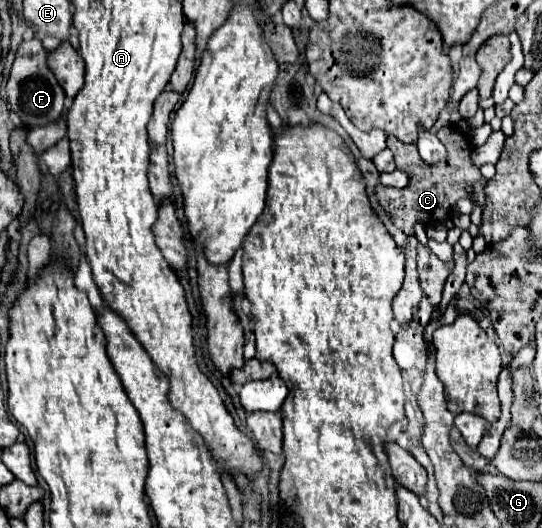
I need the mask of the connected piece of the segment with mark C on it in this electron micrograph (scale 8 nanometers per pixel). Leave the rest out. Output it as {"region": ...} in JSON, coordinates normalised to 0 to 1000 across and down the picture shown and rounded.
{"region":[[[819,239],[819,242],[812,242],[812,265],[815,265],[815,273],[827,284],[827,299],[823,299],[823,307],[815,307],[808,314],[793,314],[793,311],[779,307],[771,284],[768,284],[768,273],[742,273],[727,258],[716,258],[716,265],[712,265],[716,280],[727,292],[731,318],[753,326],[756,348],[749,356],[742,356],[742,360],[734,360],[734,356],[712,356],[712,352],[694,352],[694,371],[697,371],[701,386],[712,394],[712,402],[720,405],[723,420],[745,443],[753,443],[753,447],[764,443],[760,432],[764,432],[768,420],[782,420],[782,424],[812,420],[815,413],[823,413],[827,405],[834,405],[838,386],[849,375],[863,375],[863,364],[860,364],[863,348],[871,348],[875,360],[878,360],[878,371],[875,371],[878,383],[886,390],[893,390],[893,379],[897,379],[893,375],[897,337],[886,330],[886,322],[867,303],[867,288],[875,284],[871,261],[860,258],[856,250],[849,250],[841,239]]]}

